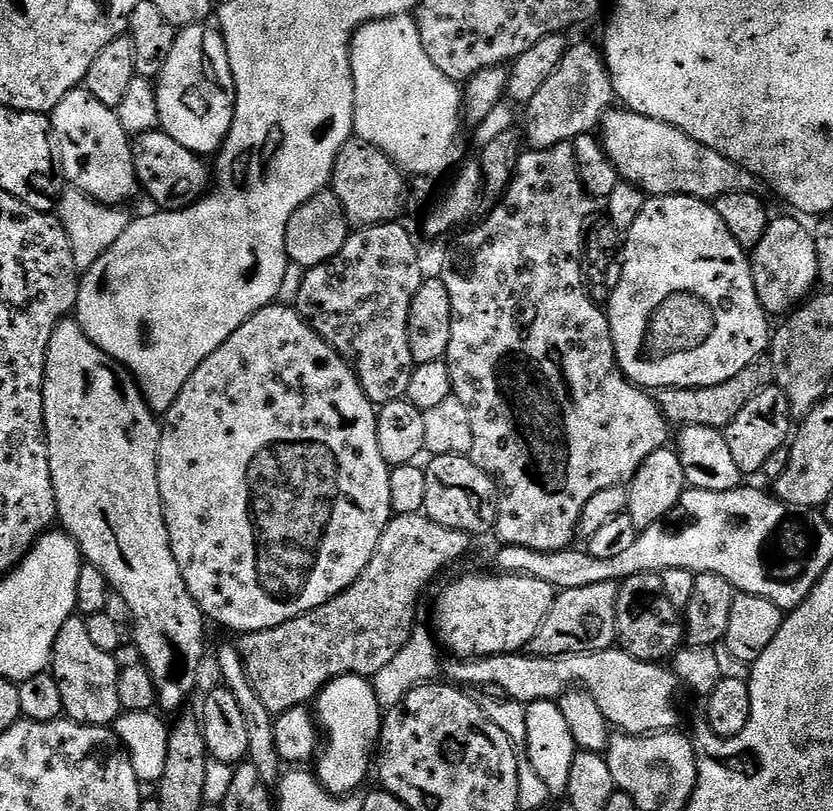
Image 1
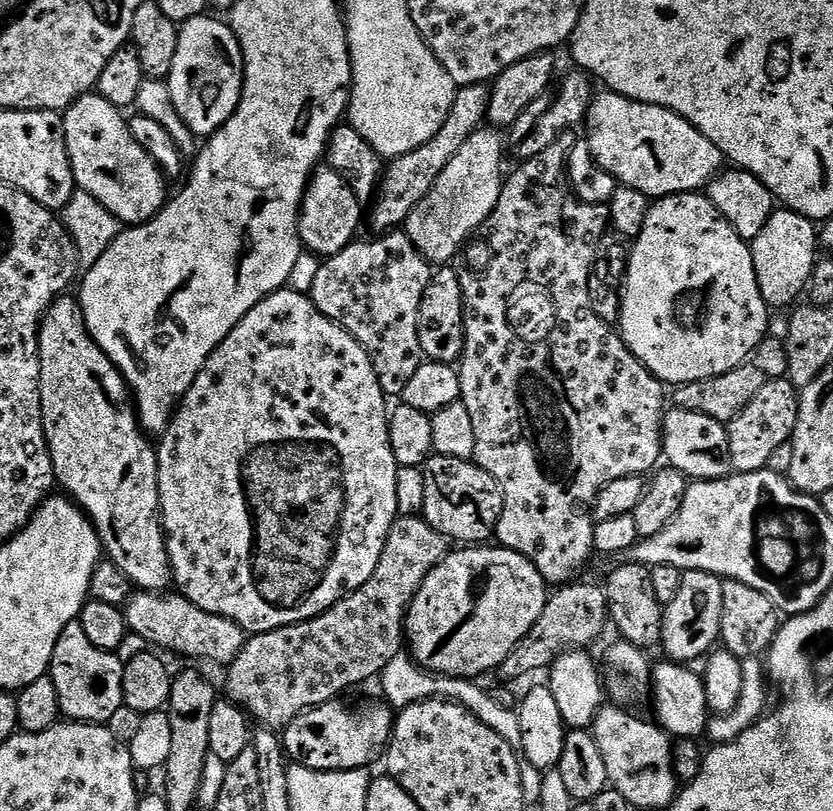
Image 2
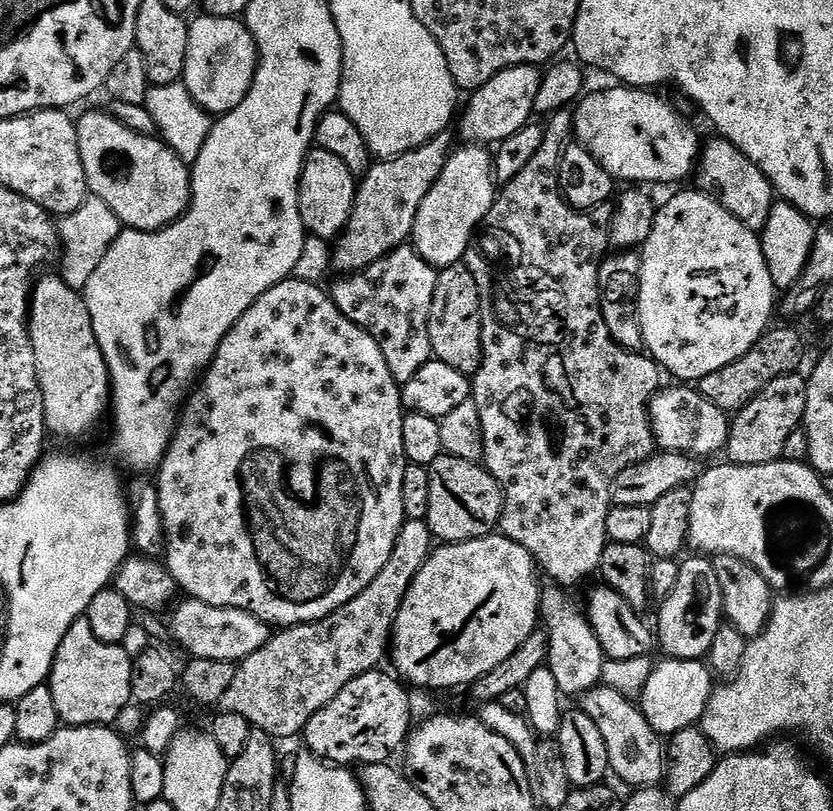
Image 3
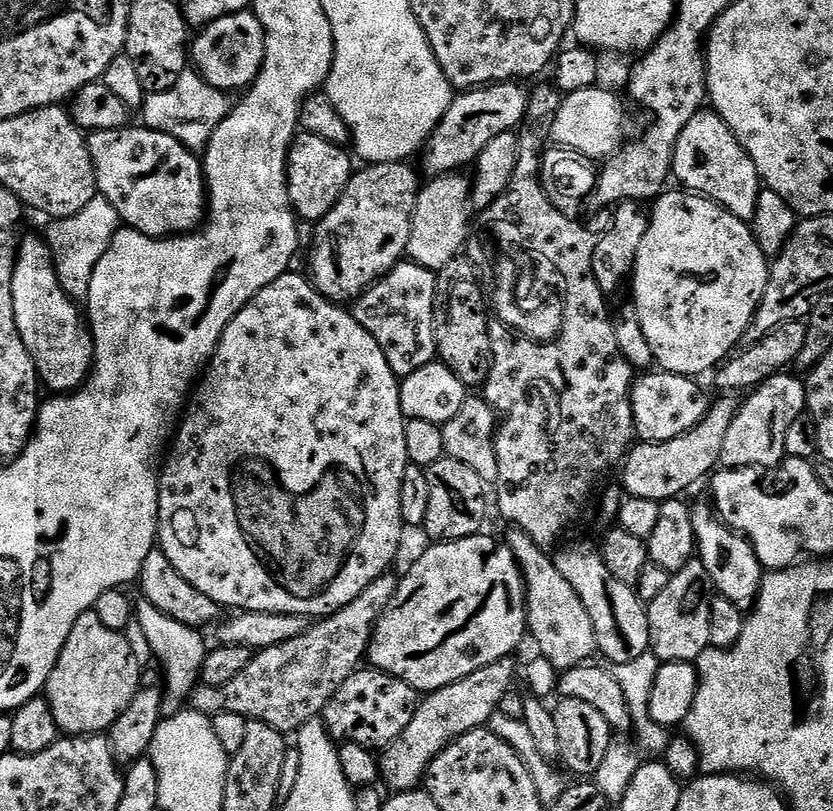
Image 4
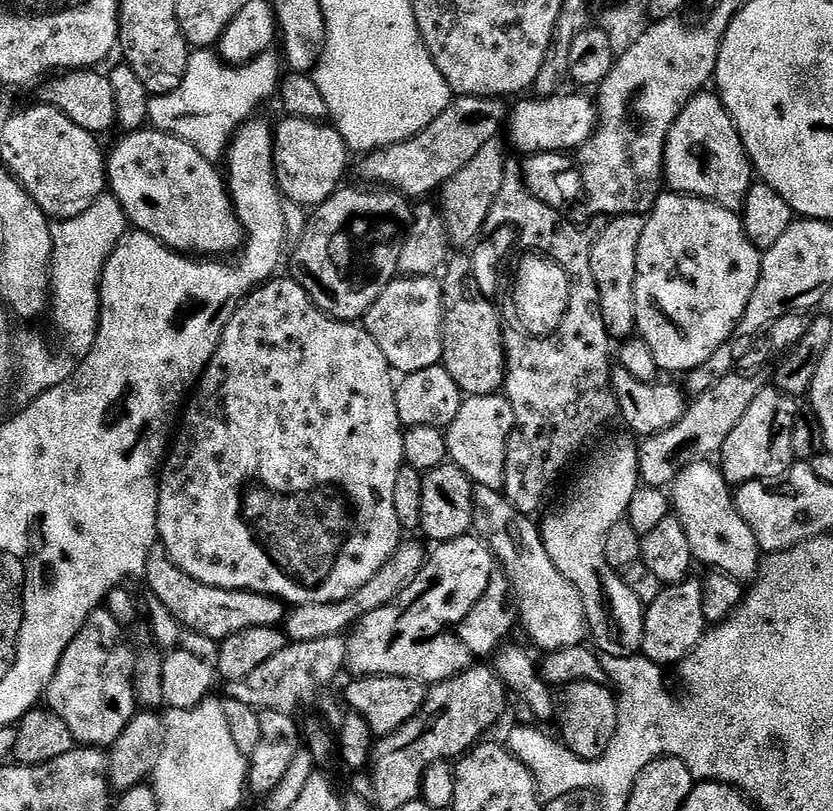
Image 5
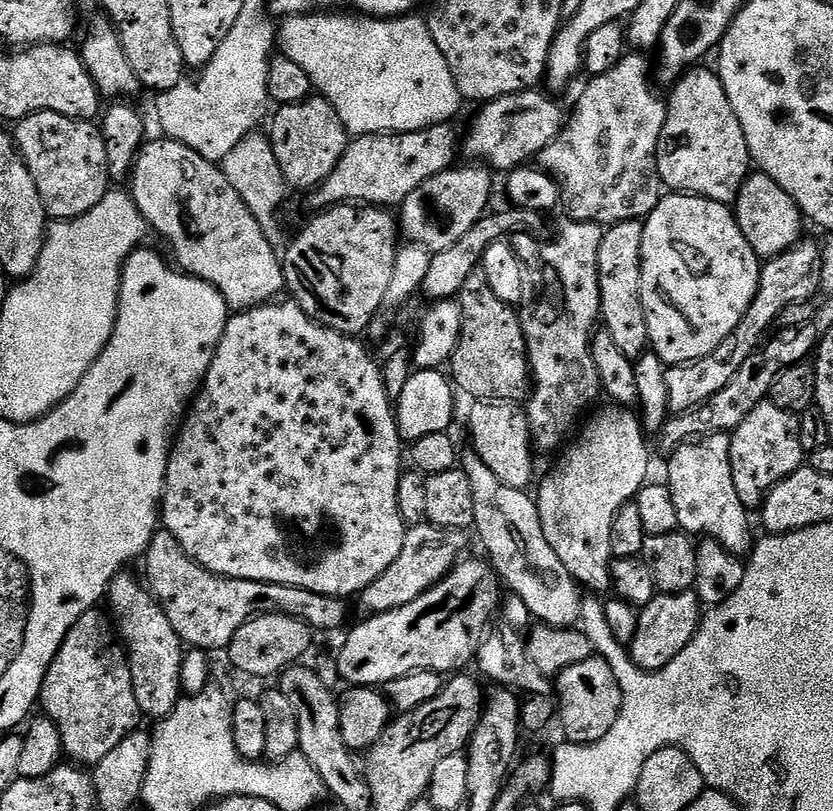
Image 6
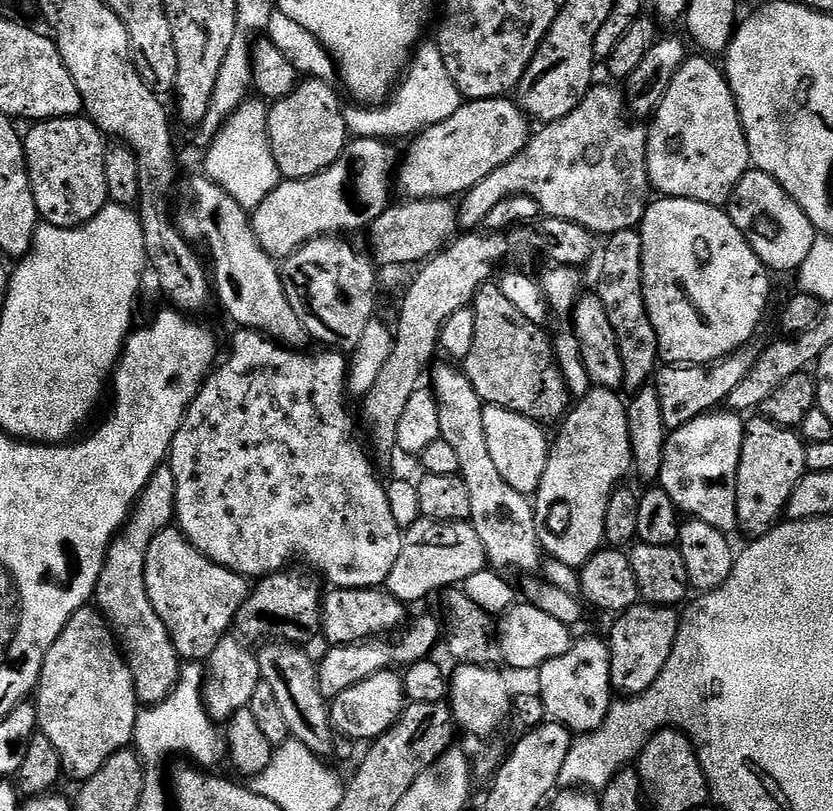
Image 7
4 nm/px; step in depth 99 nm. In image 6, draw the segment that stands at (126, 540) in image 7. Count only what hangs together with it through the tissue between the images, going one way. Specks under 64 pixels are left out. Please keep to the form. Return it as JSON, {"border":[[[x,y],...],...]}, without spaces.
{"border":[[[117,574],[112,579],[106,593],[106,605],[112,611],[111,623],[128,658],[134,702],[138,702],[141,717],[148,719],[149,716],[152,722],[159,722],[166,719],[182,699],[180,670],[186,648],[155,596],[139,579],[136,581],[134,577],[124,575]]]}

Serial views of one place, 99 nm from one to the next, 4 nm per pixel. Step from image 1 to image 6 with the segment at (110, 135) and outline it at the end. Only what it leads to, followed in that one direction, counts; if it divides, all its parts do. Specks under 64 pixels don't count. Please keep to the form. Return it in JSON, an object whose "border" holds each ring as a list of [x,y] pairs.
{"border":[[[159,138],[145,143],[136,153],[136,165],[130,177],[130,195],[145,225],[152,228],[172,247],[179,271],[204,280],[217,288],[232,310],[258,308],[261,304],[275,301],[279,292],[285,291],[284,265],[275,248],[266,242],[262,226],[254,214],[242,202],[238,190],[230,186],[226,174],[215,163],[200,159],[184,144]]]}

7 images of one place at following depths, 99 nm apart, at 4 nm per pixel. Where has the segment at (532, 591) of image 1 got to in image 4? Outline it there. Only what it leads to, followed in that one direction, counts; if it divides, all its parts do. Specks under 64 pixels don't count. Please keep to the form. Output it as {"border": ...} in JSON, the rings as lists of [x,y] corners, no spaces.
{"border":[[[477,534],[475,536],[467,536],[461,540],[446,540],[433,543],[431,546],[428,546],[432,548],[426,549],[409,566],[408,573],[404,577],[402,575],[399,577],[394,598],[389,602],[388,609],[381,614],[380,621],[376,623],[376,628],[372,631],[372,640],[368,644],[366,660],[375,671],[397,676],[399,680],[415,688],[417,693],[427,694],[437,692],[440,688],[450,686],[454,682],[458,682],[462,678],[474,674],[474,670],[482,670],[494,662],[509,659],[513,655],[512,651],[523,640],[526,640],[526,633],[528,632],[528,610],[524,595],[524,575],[520,572],[518,562],[514,558],[512,551],[508,548],[507,543],[500,541],[499,544],[494,537],[484,535]]]}

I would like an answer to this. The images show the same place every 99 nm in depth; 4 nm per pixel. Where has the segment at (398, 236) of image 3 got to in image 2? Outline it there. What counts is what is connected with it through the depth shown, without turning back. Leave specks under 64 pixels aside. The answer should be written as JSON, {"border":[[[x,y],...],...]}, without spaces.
{"border":[[[488,84],[463,85],[452,103],[452,113],[438,134],[434,134],[430,142],[418,146],[418,150],[410,150],[410,154],[394,156],[387,161],[380,187],[371,205],[373,233],[387,234],[399,229],[412,213],[412,208],[418,206],[426,194],[430,194],[430,186],[438,182],[438,174],[446,170],[446,162],[450,162],[450,158],[454,158],[454,154],[458,154],[458,150],[466,143],[466,138],[470,138],[470,134],[477,132],[485,123],[489,95]]]}

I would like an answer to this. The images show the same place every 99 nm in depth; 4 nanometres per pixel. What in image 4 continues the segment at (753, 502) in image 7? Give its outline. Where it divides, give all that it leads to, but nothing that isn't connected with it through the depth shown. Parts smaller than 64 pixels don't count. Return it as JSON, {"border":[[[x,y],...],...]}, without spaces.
{"border":[[[777,374],[751,389],[748,401],[737,407],[734,422],[730,422],[720,464],[724,468],[777,468],[786,459],[786,430],[790,430],[794,418],[805,415],[807,398],[805,381],[796,374]]]}

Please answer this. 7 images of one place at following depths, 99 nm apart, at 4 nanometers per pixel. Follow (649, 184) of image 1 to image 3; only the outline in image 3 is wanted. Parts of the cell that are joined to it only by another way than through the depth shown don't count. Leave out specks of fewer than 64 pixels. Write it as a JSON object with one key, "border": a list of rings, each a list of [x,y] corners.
{"border":[[[612,86],[616,88],[608,88],[605,92],[592,92],[589,91],[587,95],[583,97],[575,105],[574,108],[574,136],[579,143],[584,145],[584,149],[589,152],[592,157],[601,164],[612,176],[613,181],[620,182],[620,180],[629,180],[629,185],[632,186],[648,186],[644,184],[672,184],[675,180],[684,180],[693,175],[694,169],[698,164],[698,157],[700,154],[700,149],[702,147],[702,140],[699,140],[696,137],[696,132],[691,128],[690,125],[687,124],[686,121],[683,120],[682,117],[679,116],[678,113],[675,112],[674,109],[671,108],[670,105],[667,104],[666,101],[663,100],[662,97],[656,96],[655,91],[645,90],[642,88],[630,88],[627,86]]]}

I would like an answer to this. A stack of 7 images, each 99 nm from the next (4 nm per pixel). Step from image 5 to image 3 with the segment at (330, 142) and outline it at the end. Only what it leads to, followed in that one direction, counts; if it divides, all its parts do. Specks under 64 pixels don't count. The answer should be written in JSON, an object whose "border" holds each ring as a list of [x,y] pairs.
{"border":[[[313,147],[304,159],[300,175],[300,213],[305,233],[335,241],[348,224],[357,183],[357,177],[353,176],[350,166],[346,166],[342,158],[330,154],[330,150]]]}

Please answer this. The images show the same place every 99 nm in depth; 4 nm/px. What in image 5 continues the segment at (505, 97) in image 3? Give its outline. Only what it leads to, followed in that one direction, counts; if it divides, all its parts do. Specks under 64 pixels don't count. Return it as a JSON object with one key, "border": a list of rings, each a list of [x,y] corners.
{"border":[[[456,96],[449,104],[448,109],[442,114],[438,114],[438,118],[434,118],[434,122],[430,122],[430,126],[426,126],[426,130],[422,130],[414,138],[410,138],[406,142],[398,142],[389,148],[379,148],[376,152],[367,153],[361,159],[364,160],[360,164],[361,178],[377,180],[380,183],[377,185],[399,192],[405,198],[413,198],[412,196],[428,198],[432,191],[433,195],[437,190],[443,188],[447,180],[454,178],[454,174],[458,174],[458,170],[462,170],[462,166],[474,162],[478,150],[482,150],[482,146],[486,146],[486,142],[495,140],[501,135],[506,124],[506,104],[505,108],[504,104],[503,99],[491,96]]]}

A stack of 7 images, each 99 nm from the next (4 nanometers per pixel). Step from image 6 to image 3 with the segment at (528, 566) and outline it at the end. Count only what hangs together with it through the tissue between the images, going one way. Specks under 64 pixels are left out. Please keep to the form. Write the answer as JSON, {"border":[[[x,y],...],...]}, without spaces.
{"border":[[[548,586],[540,594],[540,620],[548,637],[546,665],[554,674],[561,697],[579,698],[603,681],[602,666],[606,657],[587,615],[581,609],[579,612],[564,592],[567,591],[563,587]]]}

